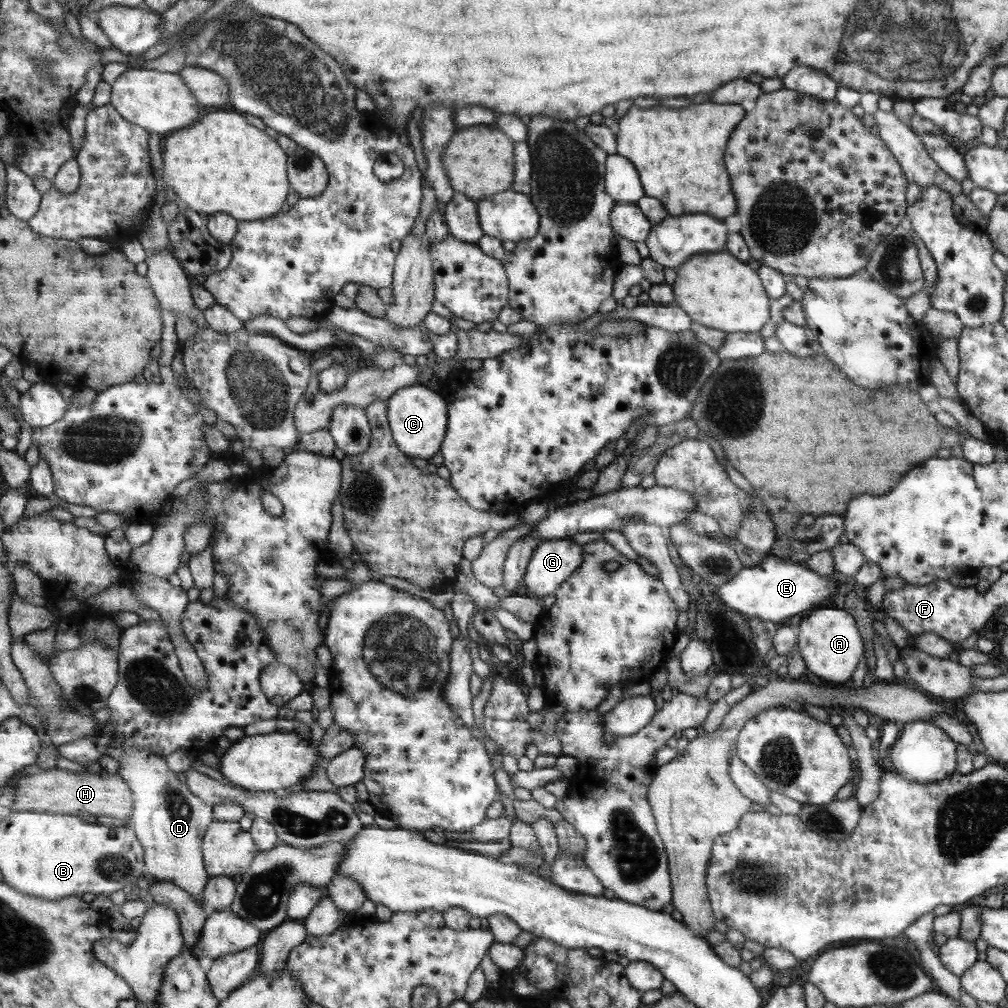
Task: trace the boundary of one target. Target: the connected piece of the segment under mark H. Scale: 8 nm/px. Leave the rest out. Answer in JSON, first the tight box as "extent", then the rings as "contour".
{"extent":[12,768,134,820],"contour":[[[61,768],[40,770],[34,776],[24,776],[18,781],[16,799],[12,810],[64,813],[93,819],[98,816],[110,816],[127,820],[133,814],[134,796],[122,773],[102,773],[89,771],[73,772]]]}

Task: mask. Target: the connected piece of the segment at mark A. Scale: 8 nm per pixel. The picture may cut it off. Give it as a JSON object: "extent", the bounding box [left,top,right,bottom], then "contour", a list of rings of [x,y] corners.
{"extent":[796,605,864,686],"contour":[[[833,605],[818,607],[808,616],[802,616],[796,627],[799,654],[804,660],[809,678],[818,682],[835,682],[848,686],[860,658],[864,656],[864,641],[856,628],[854,615]]]}

